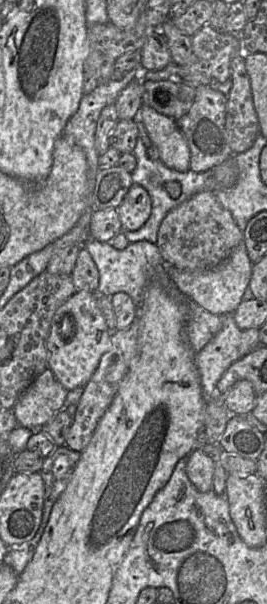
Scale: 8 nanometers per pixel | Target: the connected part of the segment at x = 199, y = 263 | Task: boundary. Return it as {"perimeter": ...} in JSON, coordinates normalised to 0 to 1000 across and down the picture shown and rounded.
{"perimeter":[[[760,316],[622,356],[599,373],[584,406],[629,442],[753,452],[828,437],[906,401],[910,382],[895,379],[865,353],[798,318]]]}

